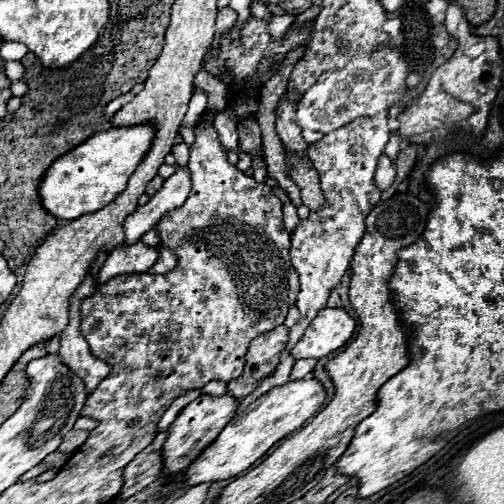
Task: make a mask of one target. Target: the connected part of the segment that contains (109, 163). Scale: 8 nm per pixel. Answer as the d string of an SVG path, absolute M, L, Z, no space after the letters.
M154 124L110 128L106 132L98 132L84 144L76 146L72 152L60 156L60 160L56 160L44 172L38 186L38 196L46 212L58 220L76 220L110 204L120 192L124 192L128 178L148 152L152 136Z

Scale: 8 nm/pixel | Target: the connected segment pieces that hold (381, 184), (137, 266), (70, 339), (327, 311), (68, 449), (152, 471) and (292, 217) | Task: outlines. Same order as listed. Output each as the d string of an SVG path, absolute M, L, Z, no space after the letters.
M380 156L378 160L378 170L376 170L376 186L380 190L386 190L396 178L396 170L394 170L394 164L388 160L388 156Z
M144 242L136 244L124 244L116 250L112 250L100 268L98 282L104 284L108 278L120 276L120 274L136 274L136 272L146 272L156 264L158 260L158 248L156 246L146 246Z
M88 274L86 280L80 284L80 288L74 292L72 300L70 300L70 322L64 328L64 332L60 334L60 358L64 360L64 364L74 370L84 386L86 386L86 394L92 394L94 388L108 376L110 366L106 362L96 360L90 354L90 346L84 340L84 336L80 334L80 302L92 294L96 288L94 278Z
M322 308L306 328L302 340L290 350L298 358L324 358L342 348L354 334L356 322L342 308Z
M70 430L68 434L62 436L62 444L60 444L60 452L66 452L66 454L72 454L76 452L76 448L80 448L88 438L88 432L84 430Z
M158 432L152 444L148 444L136 458L124 468L124 484L118 498L126 500L142 492L148 484L156 482L162 474L162 444L166 442L166 432Z
M286 202L284 204L284 224L286 224L286 228L292 232L298 222L300 222L300 218L296 214L296 206L292 202Z

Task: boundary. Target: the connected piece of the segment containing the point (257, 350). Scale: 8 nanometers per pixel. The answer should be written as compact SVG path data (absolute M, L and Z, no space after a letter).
M278 326L278 328L258 336L256 340L252 340L248 354L246 354L244 376L240 376L240 380L228 384L228 394L242 400L258 386L256 382L272 376L280 362L280 352L286 348L286 344L288 344L286 326Z

